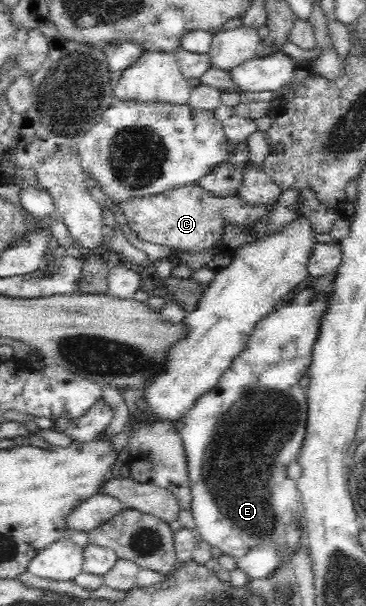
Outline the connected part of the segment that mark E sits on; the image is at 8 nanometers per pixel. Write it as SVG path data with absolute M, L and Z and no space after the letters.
M314 287L303 289L300 294L295 295L293 301L285 307L279 307L272 312L269 312L259 323L255 324L255 329L251 332L250 339L245 346L245 349L233 360L231 366L221 377L217 385L211 391L203 393L193 409L180 422L180 434L185 445L185 455L187 456L188 481L192 490L192 507L194 526L198 529L198 535L204 541L207 541L212 547L217 547L223 552L223 555L231 556L237 562L237 568L241 569L247 575L248 581L255 579L265 579L273 573L277 573L284 566L289 566L293 557L302 551L304 541L304 515L302 515L300 505L300 494L296 487L296 481L293 481L287 475L288 465L294 461L300 450L300 445L303 443L304 433L306 432L306 417L307 417L307 398L306 390L301 388L299 381L301 377L307 375L308 369L312 362L313 345L319 337L321 331L321 323L323 317L327 313L327 305L329 305L330 293L326 291L318 291Z

